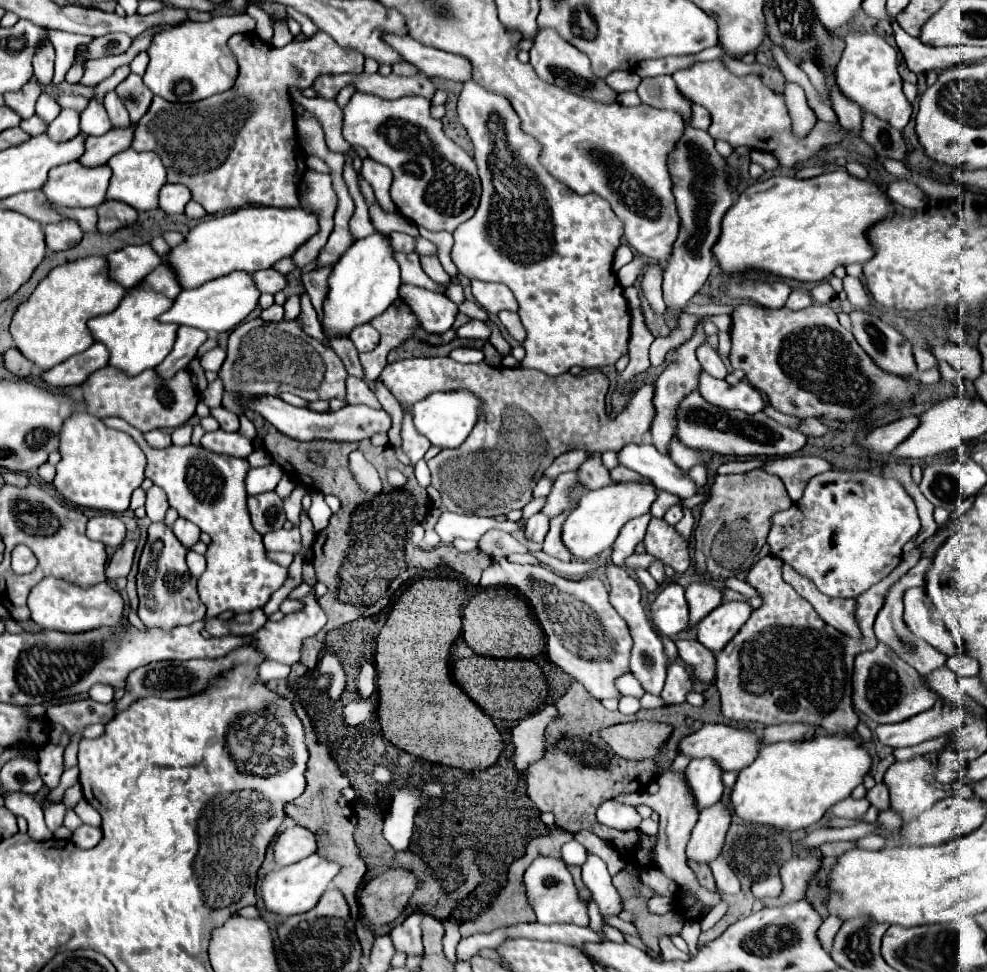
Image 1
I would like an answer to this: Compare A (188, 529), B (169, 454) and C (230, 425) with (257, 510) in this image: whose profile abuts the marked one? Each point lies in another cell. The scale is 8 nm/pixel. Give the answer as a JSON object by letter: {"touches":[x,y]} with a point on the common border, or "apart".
{"A":"apart","B":{"touches":[250,517]},"C":"apart"}

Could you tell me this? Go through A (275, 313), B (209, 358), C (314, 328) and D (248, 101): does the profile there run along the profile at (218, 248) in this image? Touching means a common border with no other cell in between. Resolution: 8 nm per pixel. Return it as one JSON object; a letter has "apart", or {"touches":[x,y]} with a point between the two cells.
{"A":"apart","B":"apart","C":"apart","D":{"touches":[264,206]}}

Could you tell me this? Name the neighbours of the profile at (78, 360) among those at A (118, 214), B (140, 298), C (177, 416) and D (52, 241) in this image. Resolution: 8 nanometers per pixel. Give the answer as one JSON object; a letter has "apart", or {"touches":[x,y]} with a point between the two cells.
{"A":"apart","B":{"touches":[106,349]},"C":{"touches":[90,374]},"D":"apart"}

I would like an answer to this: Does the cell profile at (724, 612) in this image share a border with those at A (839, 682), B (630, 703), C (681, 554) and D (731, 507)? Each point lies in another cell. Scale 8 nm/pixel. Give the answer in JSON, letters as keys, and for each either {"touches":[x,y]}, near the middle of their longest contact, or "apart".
{"A":{"touches":[736,632]},"B":"apart","C":"apart","D":{"touches":[709,613]}}

